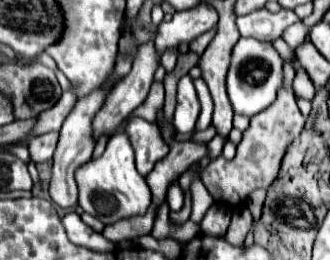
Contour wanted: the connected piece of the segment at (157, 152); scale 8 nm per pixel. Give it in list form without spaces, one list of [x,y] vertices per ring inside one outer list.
[[[127,117],[125,133],[135,149],[137,171],[147,177],[155,163],[169,153],[169,145],[163,141],[157,123],[149,123],[141,117]]]

